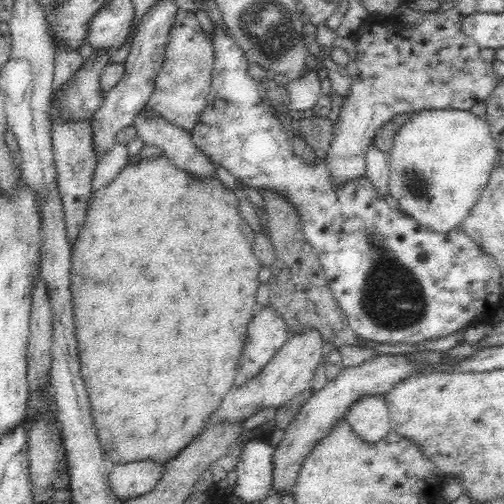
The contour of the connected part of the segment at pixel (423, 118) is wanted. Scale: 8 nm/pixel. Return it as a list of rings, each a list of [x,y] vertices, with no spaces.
[[[464,110],[416,111],[399,126],[392,146],[386,154],[389,168],[387,192],[397,200],[400,210],[413,218],[422,228],[445,233],[454,230],[478,202],[495,165],[499,150],[490,127],[483,117]]]

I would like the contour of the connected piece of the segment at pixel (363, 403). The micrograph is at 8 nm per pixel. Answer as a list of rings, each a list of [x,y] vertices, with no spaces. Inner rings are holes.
[[[364,395],[348,407],[344,418],[363,442],[380,442],[391,429],[384,395]]]

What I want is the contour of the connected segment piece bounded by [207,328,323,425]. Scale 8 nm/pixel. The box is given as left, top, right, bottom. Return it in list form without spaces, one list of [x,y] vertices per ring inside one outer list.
[[[310,328],[300,334],[290,335],[289,340],[276,352],[276,355],[268,361],[268,365],[256,377],[250,378],[246,384],[239,388],[233,387],[226,393],[224,400],[212,418],[208,420],[208,425],[213,425],[218,421],[242,421],[248,419],[258,410],[263,408],[278,408],[293,399],[297,394],[311,388],[311,381],[314,372],[320,361],[322,361],[323,337],[322,332]]]

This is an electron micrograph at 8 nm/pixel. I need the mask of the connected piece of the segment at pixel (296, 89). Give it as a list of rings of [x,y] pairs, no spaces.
[[[310,70],[296,80],[285,85],[289,96],[289,108],[293,111],[306,111],[314,108],[319,100],[321,78],[316,70]]]

